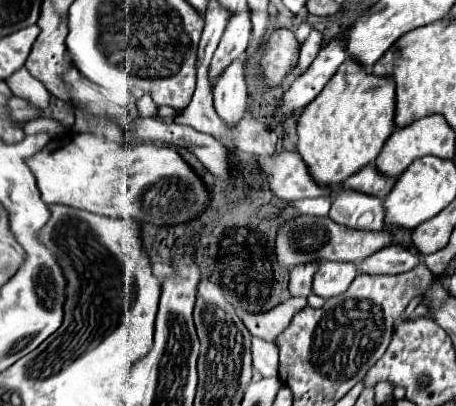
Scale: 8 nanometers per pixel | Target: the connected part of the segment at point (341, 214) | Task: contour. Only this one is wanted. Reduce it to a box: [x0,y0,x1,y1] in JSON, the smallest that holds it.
[330,185,384,229]

